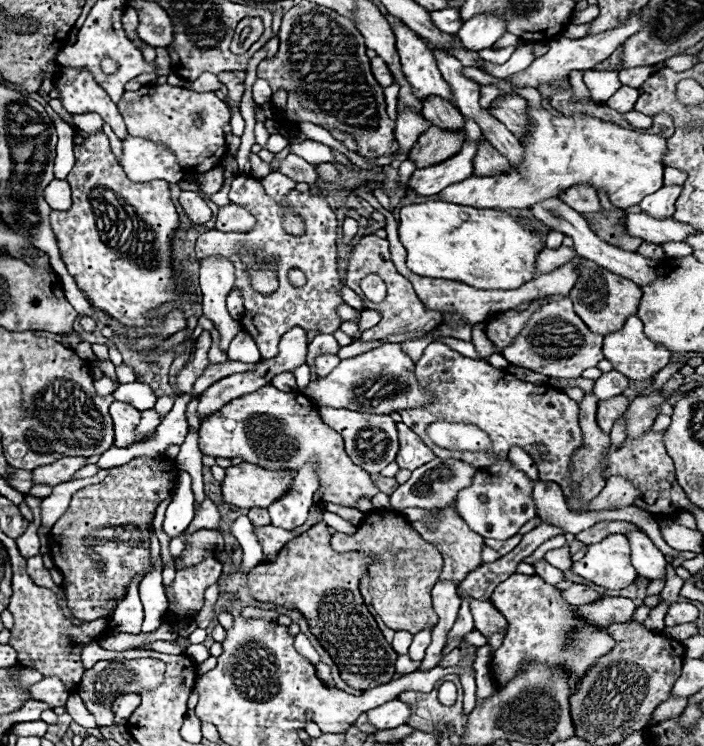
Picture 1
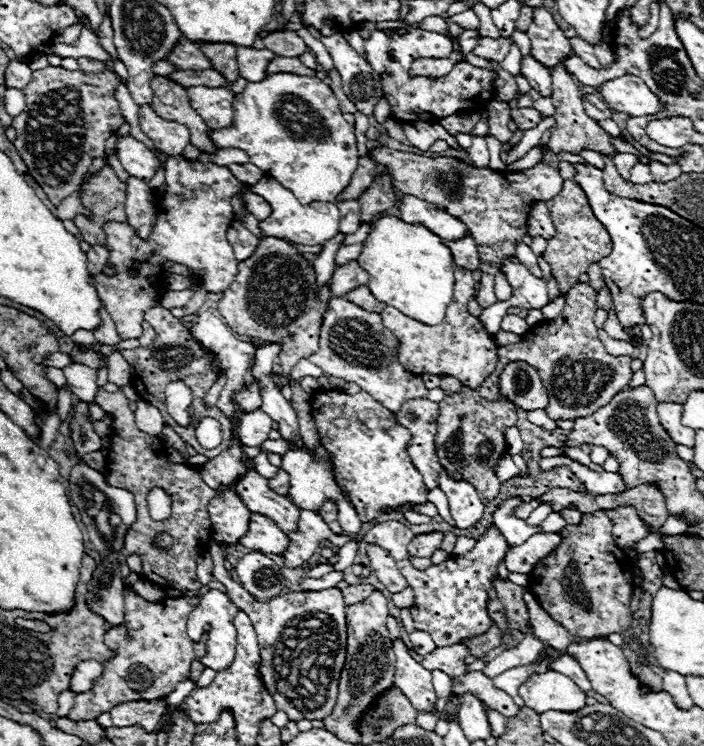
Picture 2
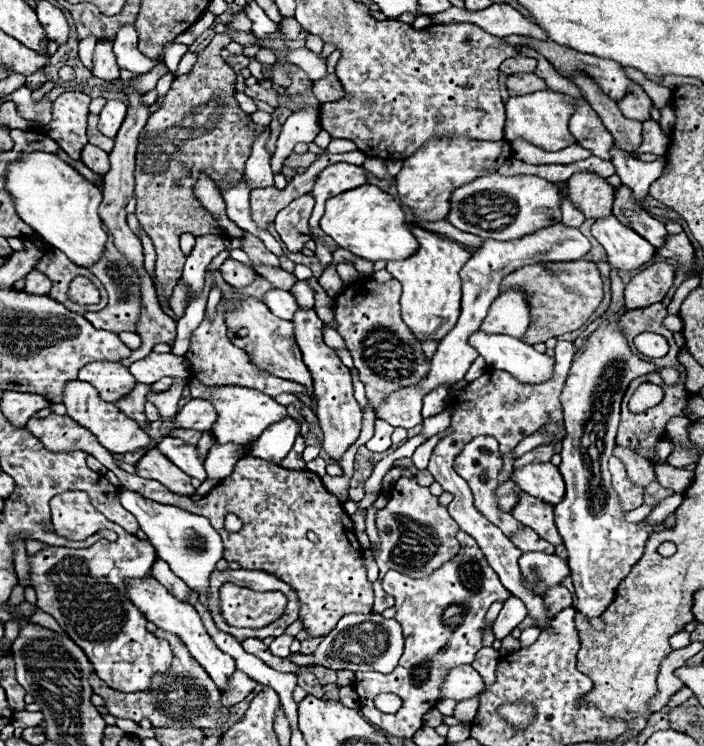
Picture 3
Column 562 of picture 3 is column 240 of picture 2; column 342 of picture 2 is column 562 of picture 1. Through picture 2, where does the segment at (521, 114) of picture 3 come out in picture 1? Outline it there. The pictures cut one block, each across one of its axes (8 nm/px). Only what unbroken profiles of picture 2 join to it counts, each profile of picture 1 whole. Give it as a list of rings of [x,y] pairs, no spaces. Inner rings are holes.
[[[530,106],[528,114],[530,132],[522,142],[526,176],[522,176],[518,170],[488,178],[470,176],[462,182],[446,186],[440,192],[440,200],[476,208],[512,210],[528,208],[540,200],[558,196],[562,190],[574,184],[592,184],[594,188],[606,188],[606,194],[616,208],[630,208],[640,204],[644,196],[664,186],[662,158],[666,154],[666,138],[624,130],[616,124],[590,116],[556,118],[550,114],[550,110],[534,110]]]

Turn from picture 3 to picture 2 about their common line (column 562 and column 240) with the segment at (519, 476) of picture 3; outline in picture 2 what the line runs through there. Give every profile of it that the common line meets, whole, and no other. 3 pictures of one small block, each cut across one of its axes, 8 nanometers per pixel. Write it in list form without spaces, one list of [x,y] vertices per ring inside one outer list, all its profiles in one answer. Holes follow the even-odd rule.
[[[248,472],[240,484],[236,484],[236,492],[244,496],[244,502],[252,512],[260,512],[276,522],[276,526],[284,532],[296,532],[300,520],[300,508],[288,500],[288,496],[280,496],[270,490],[268,480],[256,472]]]

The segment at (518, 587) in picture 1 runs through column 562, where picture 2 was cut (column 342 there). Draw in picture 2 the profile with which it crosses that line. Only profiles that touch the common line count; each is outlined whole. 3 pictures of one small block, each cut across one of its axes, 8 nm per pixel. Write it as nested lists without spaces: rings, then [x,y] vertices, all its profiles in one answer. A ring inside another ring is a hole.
[[[210,540],[210,556],[214,560],[214,578],[226,586],[236,608],[244,608],[252,620],[260,646],[260,674],[276,708],[284,710],[294,722],[324,720],[324,716],[330,716],[338,698],[340,672],[346,660],[346,604],[342,592],[338,588],[292,592],[268,602],[258,602],[228,576],[216,540]]]

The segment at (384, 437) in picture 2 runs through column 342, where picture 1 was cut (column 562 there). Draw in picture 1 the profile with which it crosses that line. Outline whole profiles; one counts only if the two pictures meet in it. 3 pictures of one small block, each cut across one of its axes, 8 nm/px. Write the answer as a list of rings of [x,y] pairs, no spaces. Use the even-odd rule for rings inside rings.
[[[432,342],[424,350],[422,358],[416,362],[416,378],[422,386],[430,388],[436,394],[436,402],[426,408],[414,408],[400,412],[402,422],[412,428],[432,450],[438,458],[456,458],[464,460],[468,464],[474,464],[478,468],[486,468],[494,464],[494,460],[504,460],[512,446],[518,446],[526,450],[536,468],[540,480],[556,482],[562,486],[564,496],[568,498],[574,488],[570,488],[570,464],[572,454],[580,448],[580,426],[578,426],[578,404],[570,400],[564,392],[536,386],[530,382],[516,380],[504,370],[496,370],[486,360],[474,360],[464,358],[462,354],[450,350],[442,342]],[[434,420],[454,420],[454,422],[468,422],[478,428],[482,428],[490,440],[492,448],[490,452],[454,452],[446,448],[438,448],[428,436],[426,436],[426,424]],[[538,444],[544,444],[548,452],[540,454]]]

